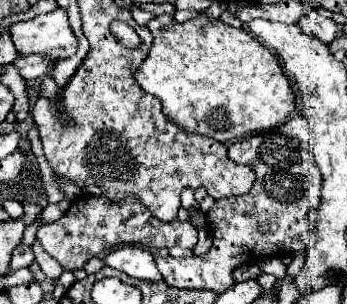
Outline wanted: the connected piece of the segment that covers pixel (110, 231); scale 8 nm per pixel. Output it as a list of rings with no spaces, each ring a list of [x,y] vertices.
[[[81,195],[73,199],[69,211],[59,219],[57,223],[41,225],[37,229],[35,239],[43,245],[43,249],[61,263],[63,271],[75,271],[83,269],[89,259],[103,257],[117,245],[141,245],[145,249],[161,249],[161,247],[185,247],[193,249],[197,245],[197,229],[177,219],[171,223],[161,223],[159,219],[153,219],[137,199],[125,199],[121,203],[109,203],[103,195]]]

